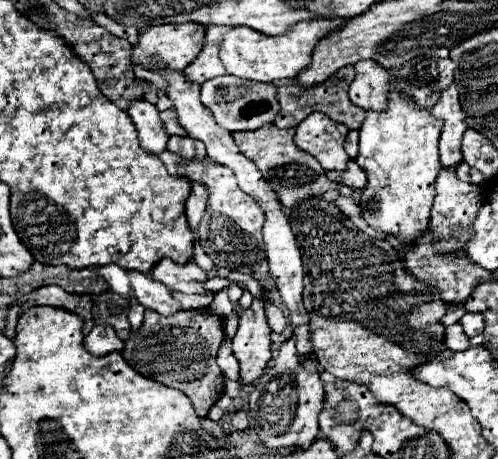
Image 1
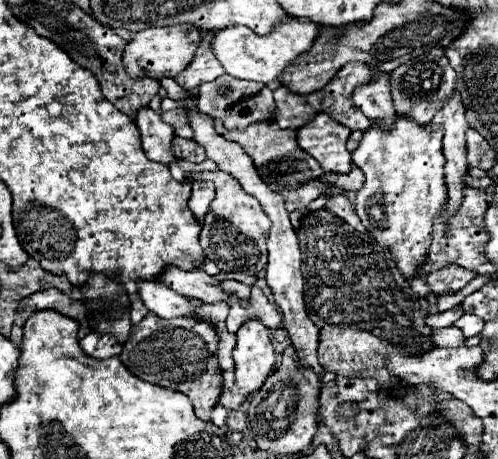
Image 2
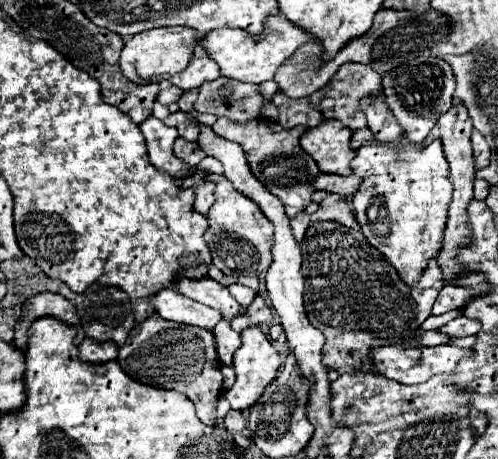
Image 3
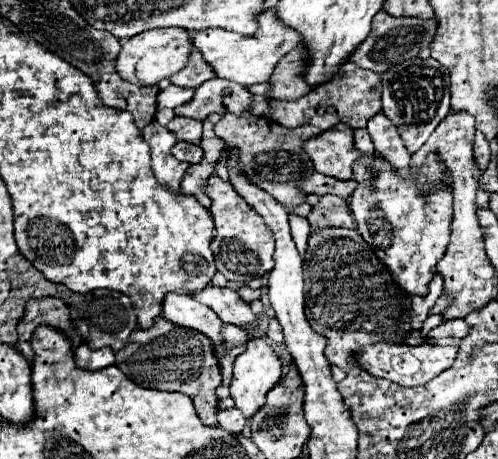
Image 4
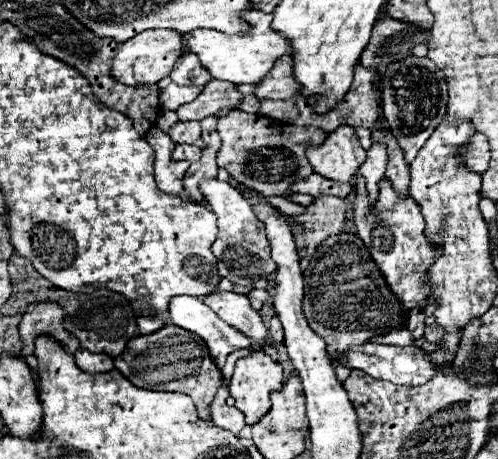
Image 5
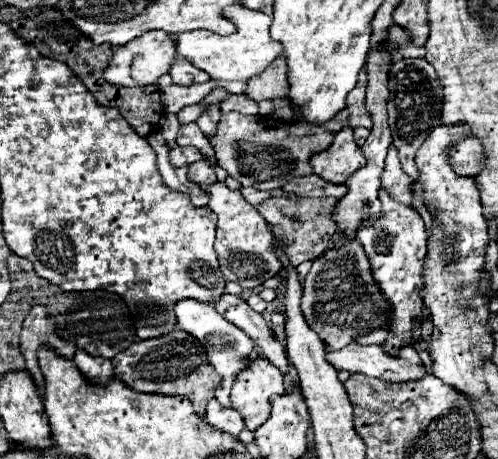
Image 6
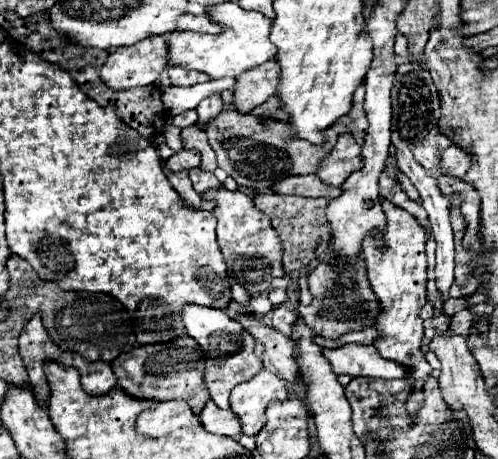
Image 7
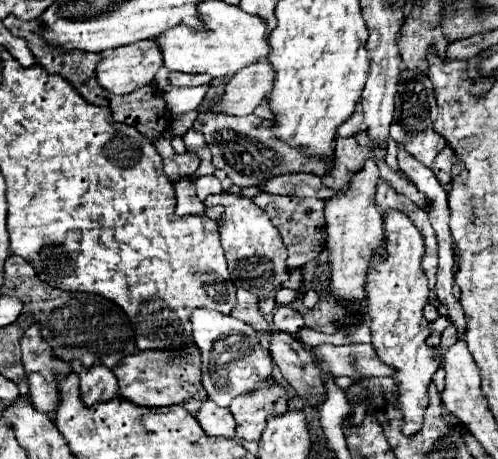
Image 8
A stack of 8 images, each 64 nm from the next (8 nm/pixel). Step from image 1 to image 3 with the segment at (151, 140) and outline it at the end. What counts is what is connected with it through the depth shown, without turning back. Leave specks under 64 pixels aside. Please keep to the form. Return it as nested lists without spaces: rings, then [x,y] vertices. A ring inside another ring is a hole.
[[[150,116],[148,120],[144,120],[144,124],[140,124],[140,130],[146,138],[148,156],[150,156],[152,166],[156,166],[162,172],[168,172],[180,184],[182,172],[188,170],[190,166],[184,164],[184,160],[178,160],[172,152],[172,144],[178,138],[176,128],[170,128],[162,120]]]

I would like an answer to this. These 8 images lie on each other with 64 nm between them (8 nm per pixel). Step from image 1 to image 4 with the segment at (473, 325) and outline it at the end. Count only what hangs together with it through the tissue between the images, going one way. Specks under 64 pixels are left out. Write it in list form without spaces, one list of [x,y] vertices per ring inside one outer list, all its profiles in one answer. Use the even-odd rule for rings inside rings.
[[[448,320],[438,324],[428,332],[428,338],[444,338],[444,336],[454,336],[454,338],[464,338],[468,332],[468,326],[464,320]]]

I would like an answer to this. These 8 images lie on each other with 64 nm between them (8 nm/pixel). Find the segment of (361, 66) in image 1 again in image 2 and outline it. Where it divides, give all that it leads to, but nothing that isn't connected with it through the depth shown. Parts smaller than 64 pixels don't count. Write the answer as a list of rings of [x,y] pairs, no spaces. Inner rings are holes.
[[[374,70],[374,82],[356,88],[352,100],[368,120],[384,120],[384,124],[392,124],[392,116],[396,116],[390,98],[390,78],[378,70]]]

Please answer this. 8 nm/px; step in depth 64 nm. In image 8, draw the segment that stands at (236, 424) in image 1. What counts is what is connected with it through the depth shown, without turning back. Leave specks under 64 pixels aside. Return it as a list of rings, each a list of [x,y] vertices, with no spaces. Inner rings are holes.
[[[206,400],[200,406],[200,410],[196,412],[196,420],[202,426],[202,430],[210,436],[236,438],[236,424],[232,412],[228,408],[220,408],[212,400]]]

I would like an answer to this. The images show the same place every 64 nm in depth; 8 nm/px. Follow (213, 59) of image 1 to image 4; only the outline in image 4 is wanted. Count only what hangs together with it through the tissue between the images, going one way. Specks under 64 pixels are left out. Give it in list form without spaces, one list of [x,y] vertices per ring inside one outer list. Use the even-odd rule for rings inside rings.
[[[198,50],[190,52],[190,58],[186,62],[186,66],[170,76],[170,82],[182,88],[198,88],[202,82],[214,78],[216,74],[212,72],[212,68],[200,58]]]

